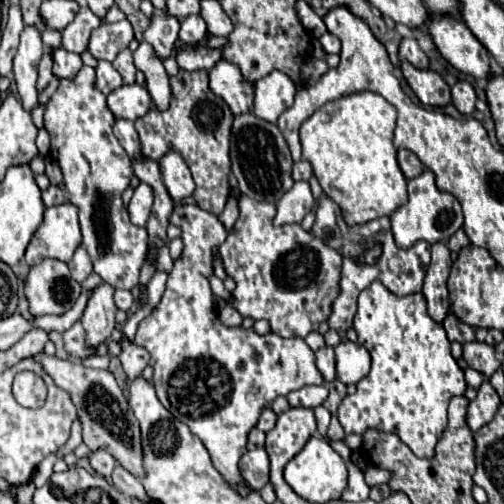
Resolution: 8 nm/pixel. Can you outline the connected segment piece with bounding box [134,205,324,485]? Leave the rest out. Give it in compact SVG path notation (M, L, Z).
M176 205L170 215L170 225L180 227L184 251L174 261L174 269L168 275L166 291L158 309L140 323L134 343L142 345L150 353L154 387L160 403L178 421L186 423L196 437L200 437L212 457L214 467L224 475L224 479L232 485L238 485L242 481L238 461L246 451L244 445L248 441L248 431L258 423L262 407L270 407L278 395L288 395L290 391L296 391L304 385L322 385L324 377L316 367L314 351L306 345L304 339L284 339L274 333L256 335L252 329L226 327L220 323L214 293L210 289L210 277L214 275L214 255L218 253L218 245L226 239L228 231L218 215L204 211L198 205Z

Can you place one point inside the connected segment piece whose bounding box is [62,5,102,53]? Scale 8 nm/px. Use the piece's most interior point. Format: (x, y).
(75, 37)

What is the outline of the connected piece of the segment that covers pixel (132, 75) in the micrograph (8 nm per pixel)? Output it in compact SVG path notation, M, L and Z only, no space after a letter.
M124 49L120 51L120 55L116 55L116 59L112 61L114 69L122 75L124 83L134 83L136 81L136 67L132 63L132 53L130 49Z

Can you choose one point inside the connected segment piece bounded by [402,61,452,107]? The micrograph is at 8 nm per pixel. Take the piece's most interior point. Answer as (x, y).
(428, 85)

